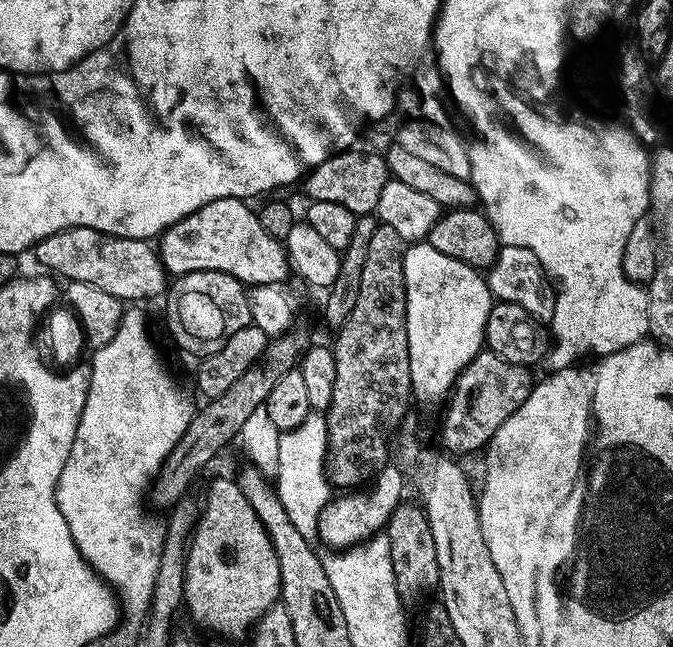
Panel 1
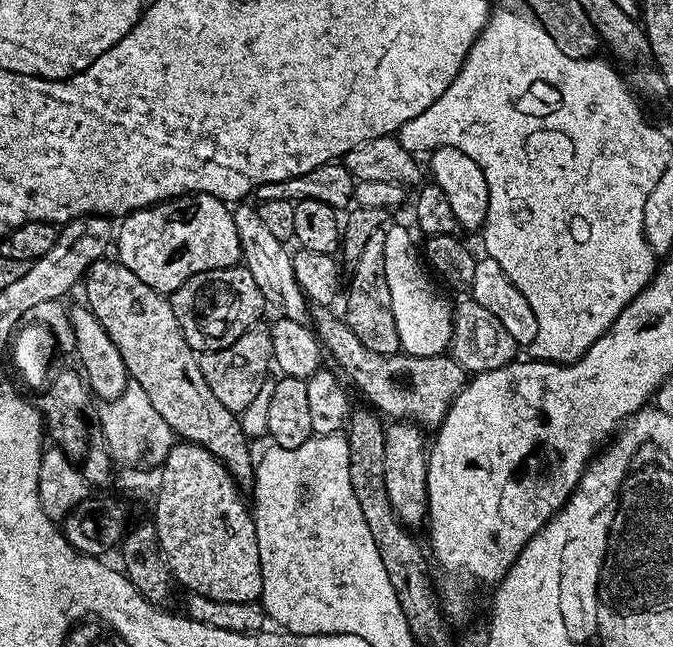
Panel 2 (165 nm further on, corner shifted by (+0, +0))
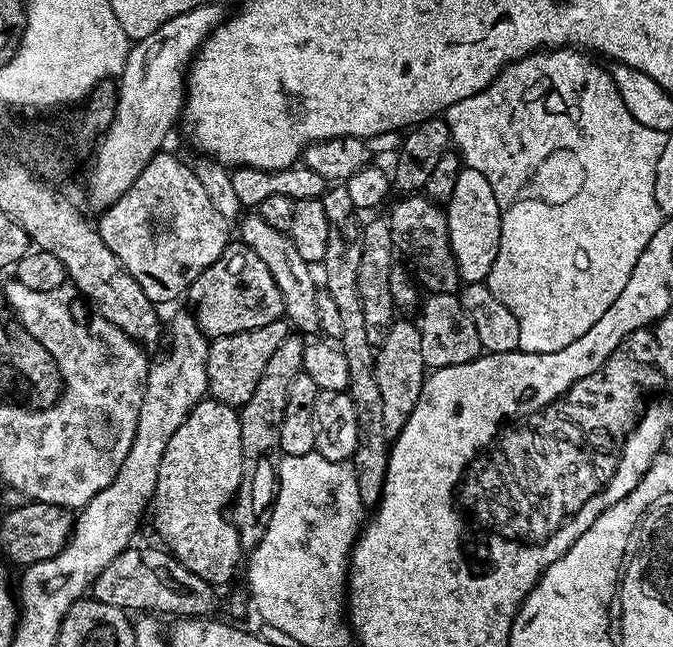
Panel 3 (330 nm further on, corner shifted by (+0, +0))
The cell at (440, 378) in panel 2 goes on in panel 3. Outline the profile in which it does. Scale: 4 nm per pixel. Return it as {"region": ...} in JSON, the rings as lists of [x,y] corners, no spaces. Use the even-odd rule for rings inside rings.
{"region":[[[259,214],[246,216],[239,221],[239,224],[241,223],[239,243],[254,250],[254,254],[258,254],[258,258],[262,258],[262,262],[266,262],[266,270],[270,270],[270,274],[282,294],[284,316],[295,327],[297,324],[302,331],[315,333],[319,329],[320,319],[318,318],[318,302],[316,301],[318,280],[317,277],[316,280],[312,277],[313,269],[298,255],[298,250],[294,250],[294,242],[287,232],[279,232],[273,230],[271,226],[266,226],[266,222],[262,222]]]}

